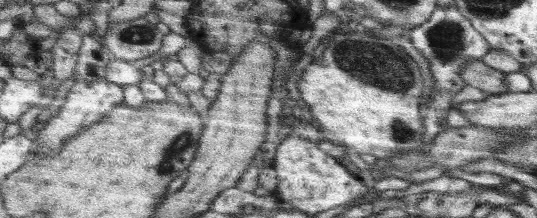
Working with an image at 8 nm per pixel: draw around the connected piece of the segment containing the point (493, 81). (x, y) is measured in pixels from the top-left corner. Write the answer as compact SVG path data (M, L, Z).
M481 59L470 60L459 74L466 84L489 95L510 92L503 82L506 73L486 65Z

